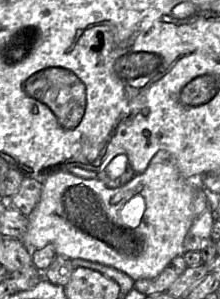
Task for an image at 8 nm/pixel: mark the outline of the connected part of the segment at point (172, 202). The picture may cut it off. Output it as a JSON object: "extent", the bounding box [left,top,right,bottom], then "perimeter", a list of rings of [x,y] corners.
{"extent":[20,151,197,281],"perimeter":[[[159,151],[146,170],[136,174],[127,184],[110,188],[99,179],[83,179],[64,171],[55,171],[42,179],[40,200],[28,218],[28,229],[20,240],[30,250],[52,246],[56,254],[68,259],[80,258],[113,267],[134,281],[154,278],[179,255],[183,255],[183,242],[197,218],[194,204],[196,180],[187,180],[177,170],[172,156]]]}

